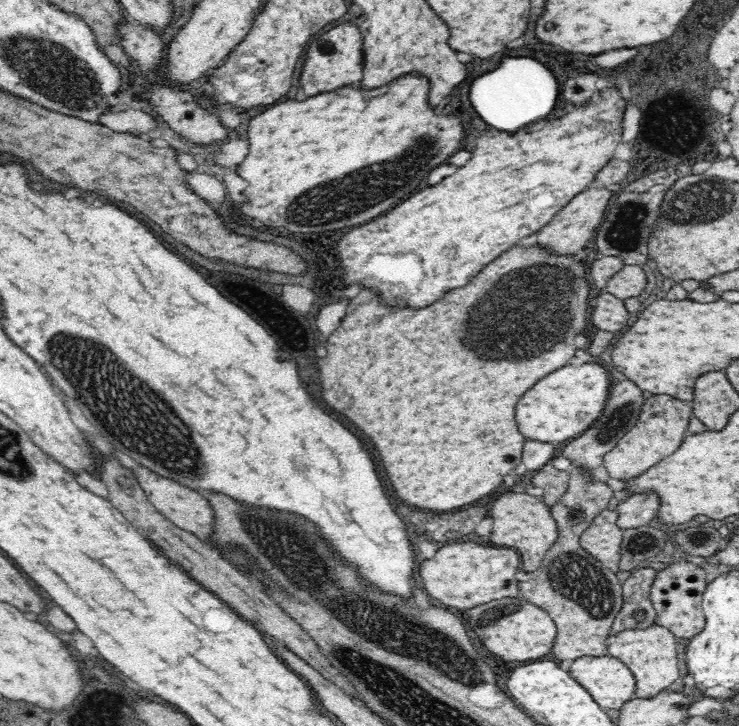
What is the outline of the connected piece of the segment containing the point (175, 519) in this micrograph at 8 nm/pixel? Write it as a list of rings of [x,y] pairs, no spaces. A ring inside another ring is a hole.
[[[144,465],[132,470],[138,479],[142,490],[149,497],[149,501],[162,513],[169,521],[172,521],[178,528],[191,532],[200,540],[209,542],[213,534],[214,511],[210,508],[208,500],[202,498],[200,494],[188,490],[186,486],[174,482],[174,480],[159,476],[146,468]]]

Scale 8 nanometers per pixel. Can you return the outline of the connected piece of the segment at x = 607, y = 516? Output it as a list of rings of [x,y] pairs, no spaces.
[[[604,509],[580,535],[580,546],[599,560],[603,566],[617,573],[623,530],[617,525],[617,511]]]

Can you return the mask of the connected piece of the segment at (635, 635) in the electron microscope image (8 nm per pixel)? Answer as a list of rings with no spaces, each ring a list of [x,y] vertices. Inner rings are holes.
[[[657,623],[644,628],[623,630],[608,638],[607,651],[620,659],[636,679],[635,698],[650,699],[670,687],[679,677],[676,635]]]

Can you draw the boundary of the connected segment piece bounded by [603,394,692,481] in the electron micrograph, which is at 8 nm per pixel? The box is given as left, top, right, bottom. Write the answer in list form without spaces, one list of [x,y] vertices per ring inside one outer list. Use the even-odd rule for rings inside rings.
[[[668,394],[645,398],[636,424],[603,456],[603,466],[608,470],[608,476],[623,481],[638,477],[672,452],[676,452],[686,436],[691,418],[692,410],[688,401],[673,398]]]

